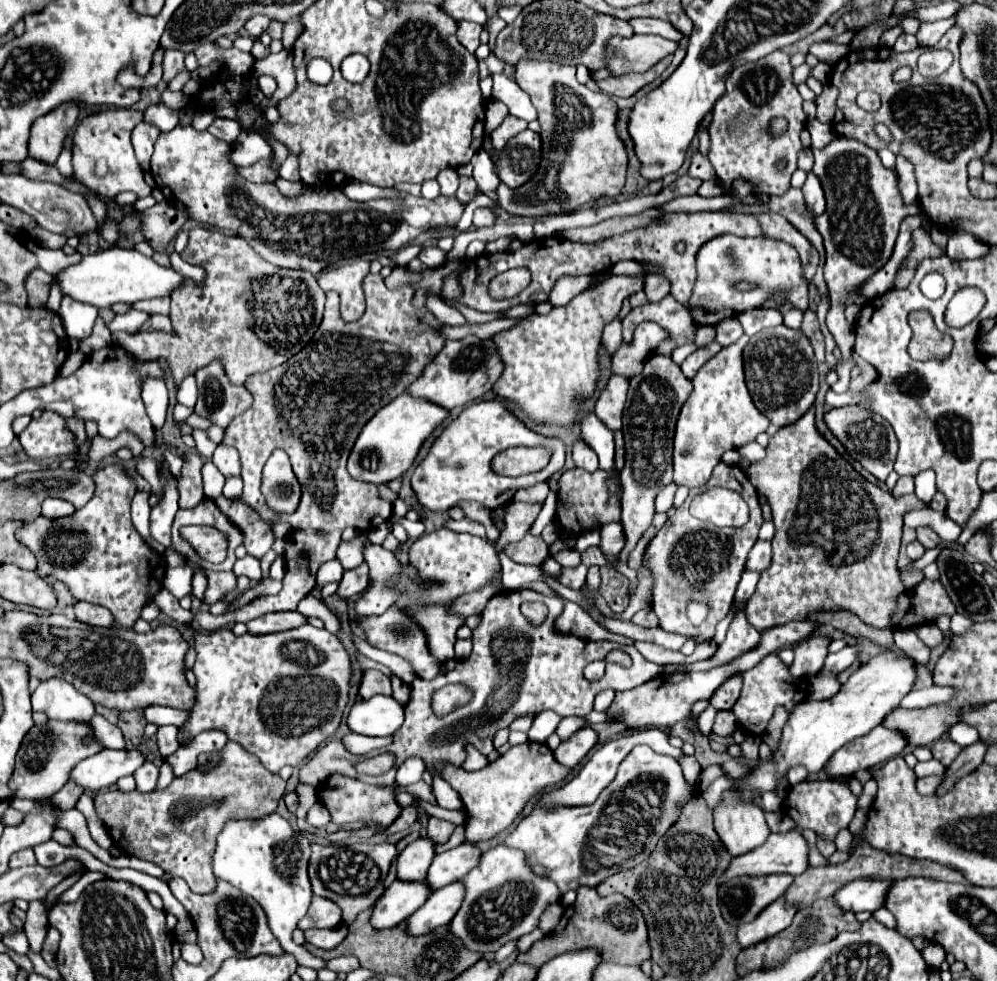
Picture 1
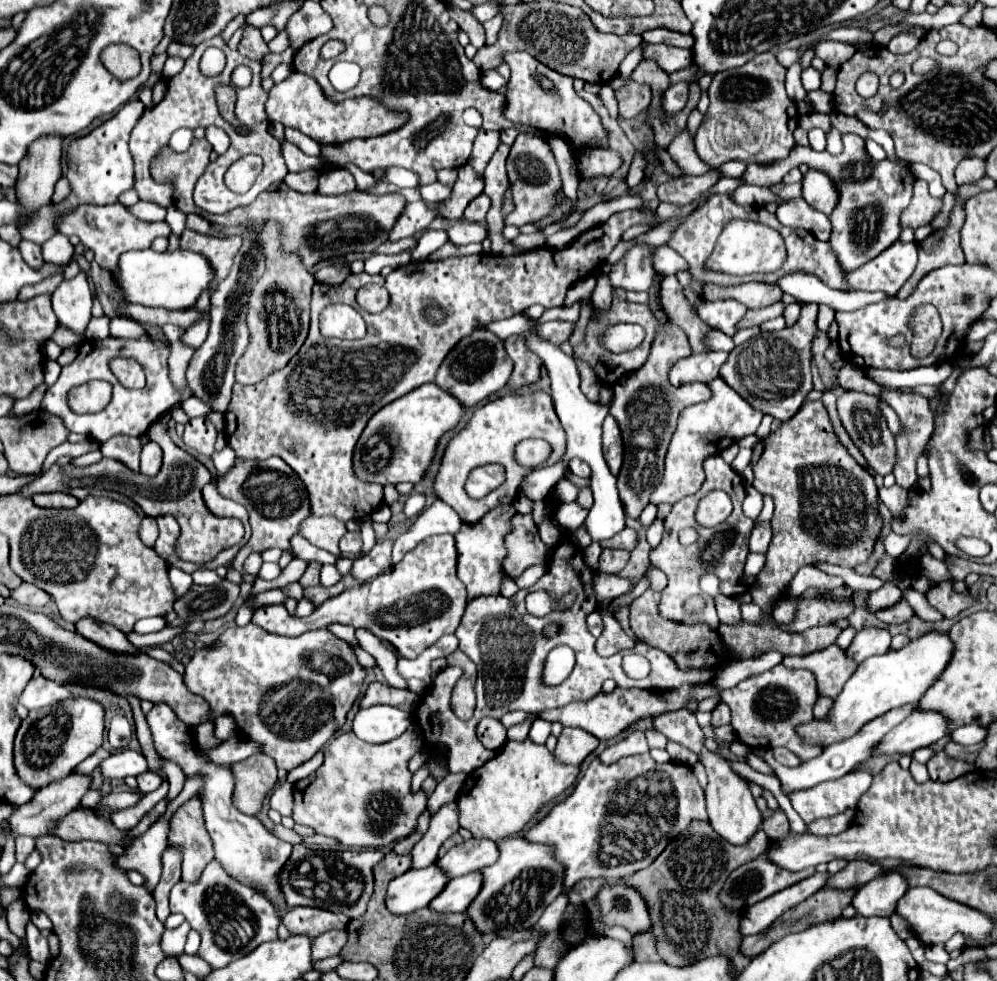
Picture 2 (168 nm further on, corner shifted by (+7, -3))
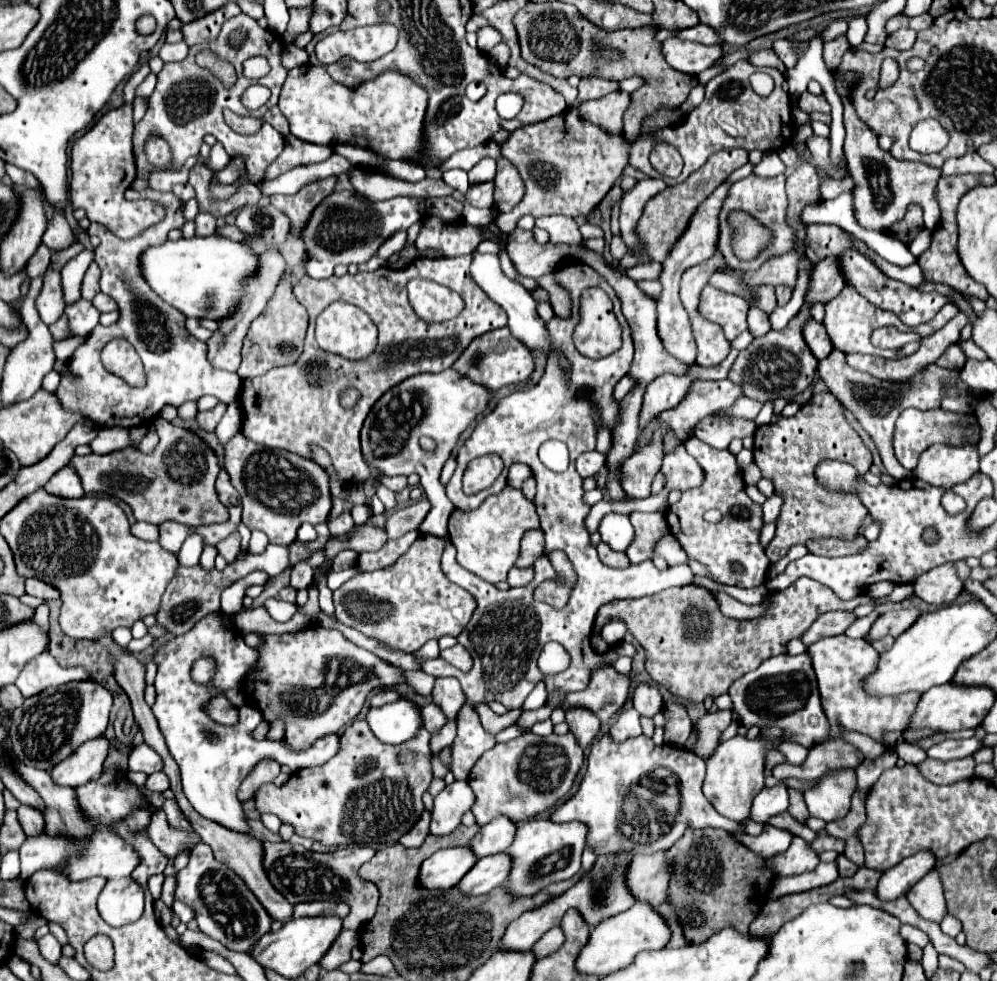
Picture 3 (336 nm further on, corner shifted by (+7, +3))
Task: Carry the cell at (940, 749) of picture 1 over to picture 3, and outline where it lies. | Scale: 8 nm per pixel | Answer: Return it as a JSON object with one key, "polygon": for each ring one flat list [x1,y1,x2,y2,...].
{"polygon":[[972,756,960,758,960,760,950,760,950,762,926,758,918,766,918,770,926,780,930,780,934,784,954,784,958,780,972,778,974,776,974,766,976,766,976,762,974,762]]}

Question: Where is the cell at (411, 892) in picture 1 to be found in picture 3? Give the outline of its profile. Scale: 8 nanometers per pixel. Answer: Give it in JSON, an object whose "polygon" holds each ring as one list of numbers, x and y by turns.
{"polygon":[[454,846,434,852,420,870,420,882,426,888,450,888,456,886,462,876,478,862,470,846]]}

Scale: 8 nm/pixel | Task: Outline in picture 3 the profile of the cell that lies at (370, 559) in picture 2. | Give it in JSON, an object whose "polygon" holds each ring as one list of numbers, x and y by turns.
{"polygon":[[420,498,418,502,392,512,386,522,388,538,400,538,402,534,406,534,406,530,418,530,418,526,422,524,426,514,430,512,430,506,432,504,428,498]]}

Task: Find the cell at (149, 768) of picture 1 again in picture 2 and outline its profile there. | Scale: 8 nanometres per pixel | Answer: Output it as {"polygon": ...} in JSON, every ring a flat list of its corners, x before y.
{"polygon":[[144,772,144,774,138,774,136,778,138,778,138,790,140,790,142,794,152,792,152,790,158,788,158,784,162,782,162,778,160,778,158,774,154,774,154,772]]}

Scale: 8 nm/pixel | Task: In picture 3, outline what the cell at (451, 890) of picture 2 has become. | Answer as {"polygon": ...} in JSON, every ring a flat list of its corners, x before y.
{"polygon":[[492,854,486,858,480,858,478,864,458,882,466,894,488,894,496,886,502,886,502,882,508,880,512,870,512,858,502,854]]}

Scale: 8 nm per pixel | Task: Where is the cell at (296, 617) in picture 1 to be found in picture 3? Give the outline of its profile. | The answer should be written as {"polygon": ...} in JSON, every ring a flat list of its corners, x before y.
{"polygon":[[422,534,408,548,408,552,404,552,392,566,386,566,386,568,374,570,374,572,366,572,366,574,356,574,348,582,344,582,338,590,334,590,334,596,332,596,334,606,336,606,336,618,344,626,350,626,350,628,362,632,364,636,384,640,386,644,400,648,404,652,420,650,422,644,428,642,430,638,442,638,446,634,458,636,470,622,470,618,476,610,476,600,464,588,452,584,442,574,440,556,442,556,444,544,446,544,446,538]]}

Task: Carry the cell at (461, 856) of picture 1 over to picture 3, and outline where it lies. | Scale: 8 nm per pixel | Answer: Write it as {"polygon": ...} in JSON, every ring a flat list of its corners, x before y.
{"polygon":[[498,816,490,824,482,826,476,838,472,838,470,848,476,852,478,858,500,854,510,848,516,834,516,822,512,822,508,816]]}

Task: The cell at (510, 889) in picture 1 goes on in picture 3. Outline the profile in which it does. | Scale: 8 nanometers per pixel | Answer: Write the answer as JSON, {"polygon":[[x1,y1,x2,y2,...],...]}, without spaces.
{"polygon":[[532,818,518,826,516,838,508,850,514,858,514,870,508,878,514,896,530,896,544,890,552,882,568,880,580,872,580,858,586,846,586,824,582,822,552,822,548,818]]}

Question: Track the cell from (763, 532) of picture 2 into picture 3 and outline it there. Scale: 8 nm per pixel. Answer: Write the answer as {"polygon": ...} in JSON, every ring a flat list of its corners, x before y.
{"polygon":[[774,492,774,494,762,504,762,508,764,508,764,524,768,524,768,522,772,522,772,520,778,518,780,506,782,506,782,496,780,496,778,492]]}

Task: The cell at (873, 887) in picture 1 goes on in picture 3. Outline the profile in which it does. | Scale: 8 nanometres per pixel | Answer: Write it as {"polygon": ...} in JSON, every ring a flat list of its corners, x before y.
{"polygon":[[922,850,910,858,904,858,894,870,886,870,878,882,878,898,898,898,906,894,916,882,924,878,936,866,936,856,928,850]]}

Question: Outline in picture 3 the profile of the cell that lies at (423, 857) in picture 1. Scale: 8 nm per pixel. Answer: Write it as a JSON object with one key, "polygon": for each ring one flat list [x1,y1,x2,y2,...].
{"polygon":[[456,780,454,784,446,786,434,798,430,834,434,836,450,834,460,824,462,816,472,808,474,802,476,802,476,796,466,780]]}

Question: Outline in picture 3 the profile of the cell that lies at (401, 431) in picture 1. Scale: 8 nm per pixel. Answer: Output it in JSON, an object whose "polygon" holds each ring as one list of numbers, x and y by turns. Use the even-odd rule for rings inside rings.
{"polygon":[[454,368,438,374,416,374,402,380,398,386,390,388,370,410,362,426,362,454,368,466,378,468,386,476,410,476,418,474,422,478,422,490,432,502,430,514,424,518,420,532,446,536,446,522,454,510,452,502,444,494,444,484,440,482,440,472,450,452,454,450,460,434,480,416,492,400,492,390,482,384,472,382],[422,436,436,440,434,452,424,452,418,444]]}

